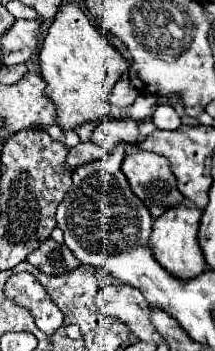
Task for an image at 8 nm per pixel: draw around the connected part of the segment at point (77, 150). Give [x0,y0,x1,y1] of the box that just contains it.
[67,142,109,168]

